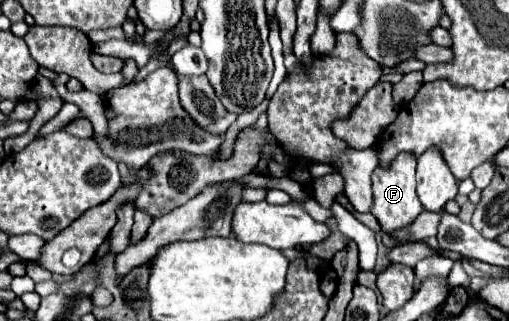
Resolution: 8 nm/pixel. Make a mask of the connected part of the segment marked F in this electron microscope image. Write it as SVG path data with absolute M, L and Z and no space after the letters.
M397 156L391 168L377 168L373 172L373 208L371 214L377 218L381 232L393 234L401 228L413 224L413 220L423 212L415 192L415 164L413 156Z

